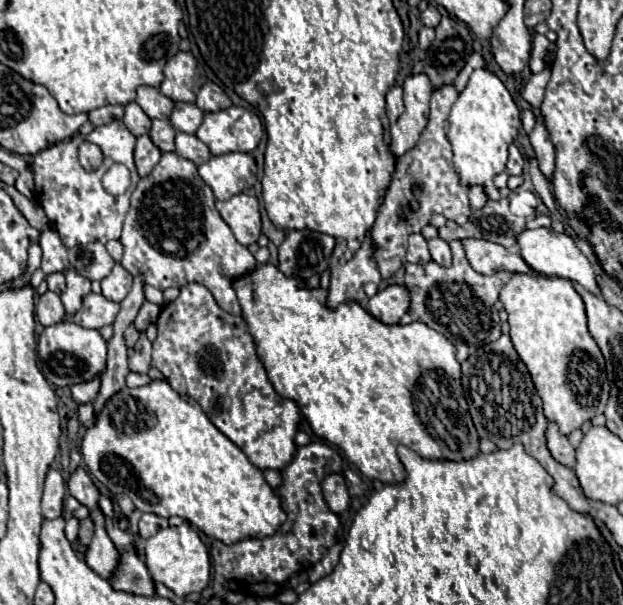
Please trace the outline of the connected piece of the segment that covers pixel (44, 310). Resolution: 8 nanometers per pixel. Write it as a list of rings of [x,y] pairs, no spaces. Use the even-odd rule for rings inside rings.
[[[46,292],[44,296],[40,296],[36,304],[36,316],[42,326],[54,326],[58,322],[64,322],[66,312],[64,312],[60,296],[54,292]]]

